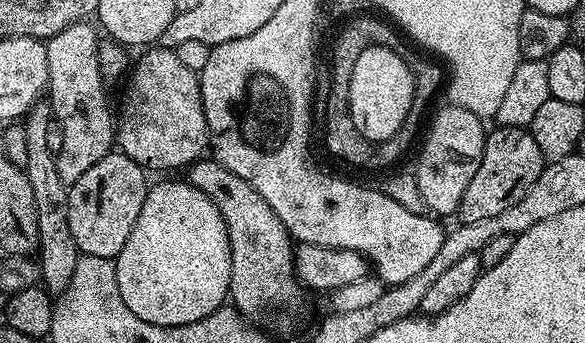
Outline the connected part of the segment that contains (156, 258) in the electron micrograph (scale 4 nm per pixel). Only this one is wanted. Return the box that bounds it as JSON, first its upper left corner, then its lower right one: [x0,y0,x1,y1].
[113,179,230,325]

